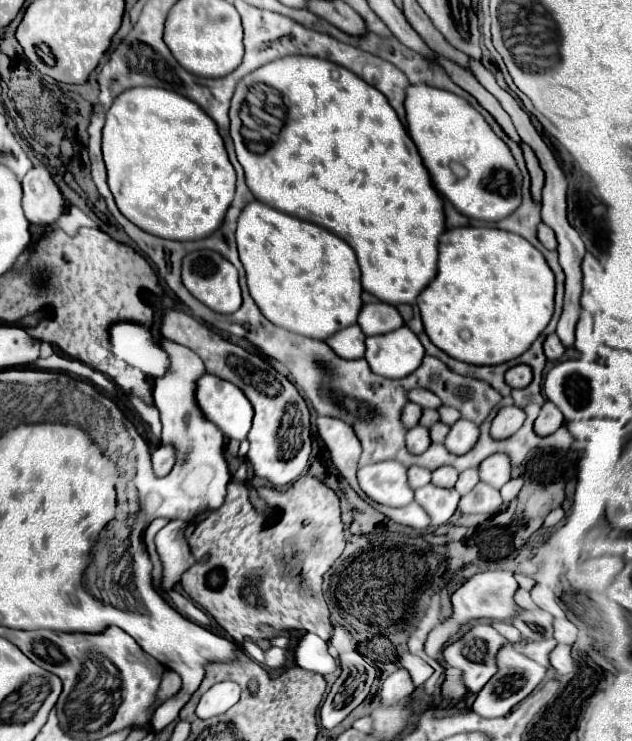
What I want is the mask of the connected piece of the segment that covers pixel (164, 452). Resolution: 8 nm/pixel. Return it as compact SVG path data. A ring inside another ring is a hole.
M159 445L153 451L153 471L157 477L165 477L171 473L171 469L175 467L177 461L177 451L171 445Z

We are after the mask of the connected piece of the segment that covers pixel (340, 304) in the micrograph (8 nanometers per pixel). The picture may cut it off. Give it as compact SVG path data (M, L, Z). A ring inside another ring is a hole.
M253 201L241 211L237 219L237 249L247 273L251 297L257 301L257 307L271 323L319 341L325 341L337 331L357 323L359 311L363 307L361 271L353 249L331 231L315 223L295 219L293 215L285 215L261 201Z

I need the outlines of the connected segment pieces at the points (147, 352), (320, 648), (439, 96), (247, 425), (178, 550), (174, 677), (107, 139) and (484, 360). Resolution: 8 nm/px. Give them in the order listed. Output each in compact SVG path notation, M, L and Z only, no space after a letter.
M117 323L111 327L113 353L133 367L141 369L149 379L155 379L167 369L167 355L149 331L133 323Z
M305 633L299 639L295 647L295 663L301 669L321 673L321 675L333 673L337 669L337 661L327 651L327 643L313 633Z
M425 83L405 89L405 119L409 137L431 173L431 179L459 213L497 223L521 205L521 171L509 147L493 133L483 115L463 97Z
M207 373L197 381L195 397L203 415L213 421L225 437L237 441L247 439L251 431L253 407L237 385Z
M169 521L155 537L157 553L163 561L163 589L169 591L185 573L187 567L193 565L193 557L189 551L189 543L183 535L185 521Z
M165 669L163 673L163 683L161 683L161 689L159 689L159 701L157 703L163 703L167 697L173 697L177 691L181 689L181 677L177 673L173 673L171 669Z
M133 87L133 89L127 89L125 93L121 93L111 109L107 111L107 123L103 127L103 159L105 159L105 165L107 165L107 183L111 187L111 193L115 197L115 203L119 207L119 211L135 225L139 225L143 231L151 233L151 235L159 235L163 239L175 239L175 241L197 241L197 239L205 239L209 235L213 235L221 223L223 223L223 217L233 201L233 195L235 195L235 169L233 165L229 163L229 157L227 157L227 151L225 151L225 145L223 145L223 139L217 131L217 125L215 121L211 121L211 117L199 109L199 105L195 105L193 101L185 99L183 95L175 93L175 91L167 91L167 89L161 89L161 87Z
M455 227L455 229L447 229L441 237L439 237L439 263L437 263L437 277L431 281L431 285L419 295L417 305L421 309L421 319L425 325L425 333L429 335L429 339L443 349L447 355L471 363L471 365L499 365L505 361L511 361L519 355L523 355L533 341L543 333L543 329L549 325L551 317L553 317L553 309L555 309L555 275L551 271L551 267L547 265L543 253L539 249L535 249L527 239L511 233L511 231L501 231L501 229L493 229L493 227Z

